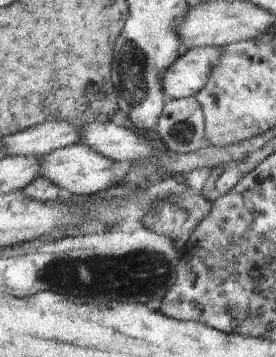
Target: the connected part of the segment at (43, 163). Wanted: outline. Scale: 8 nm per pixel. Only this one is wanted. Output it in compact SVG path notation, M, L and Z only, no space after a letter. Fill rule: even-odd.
M81 143L73 144L44 155L40 159L40 173L59 189L67 189L72 193L73 198L78 195L93 196L100 191L107 190L113 179L113 172L117 167L124 169L126 165L119 164L102 156L95 149L87 147Z

